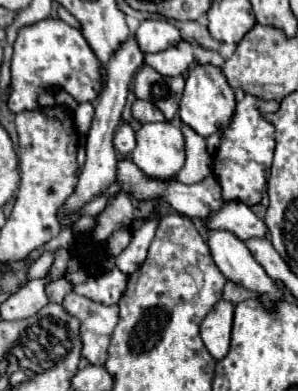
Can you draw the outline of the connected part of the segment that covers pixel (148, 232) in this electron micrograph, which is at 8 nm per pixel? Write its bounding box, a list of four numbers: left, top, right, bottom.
[115,217,159,275]

